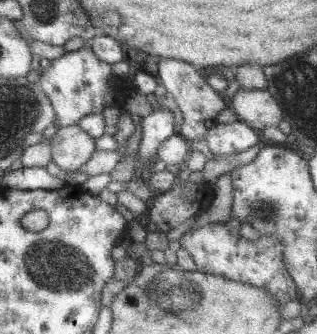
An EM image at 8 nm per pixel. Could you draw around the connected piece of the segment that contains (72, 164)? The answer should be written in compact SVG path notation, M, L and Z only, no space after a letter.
M78 125L56 128L49 147L52 162L63 171L77 170L96 150L94 139Z

